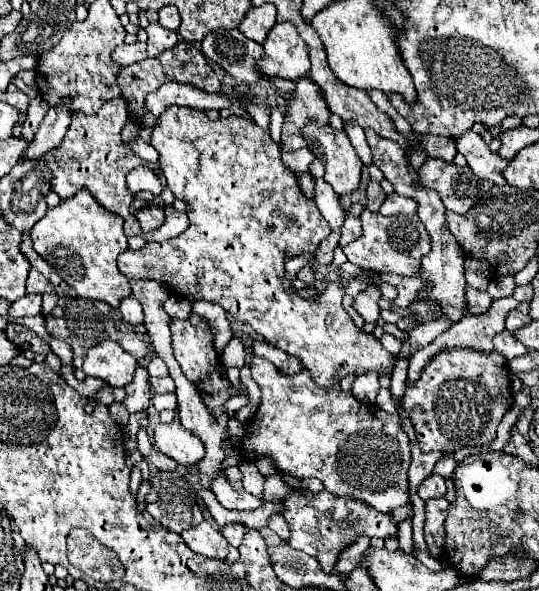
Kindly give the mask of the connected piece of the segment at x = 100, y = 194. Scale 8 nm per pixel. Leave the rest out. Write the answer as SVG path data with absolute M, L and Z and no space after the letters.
M122 98L108 100L100 112L88 116L84 112L72 114L72 124L56 150L44 154L48 166L52 168L52 190L58 192L60 198L72 198L76 190L88 188L90 194L110 212L124 218L124 232L126 236L138 236L140 226L136 218L128 212L128 206L134 194L126 188L126 174L140 166L142 160L128 152L128 146L122 142L122 128L128 120L128 106Z

